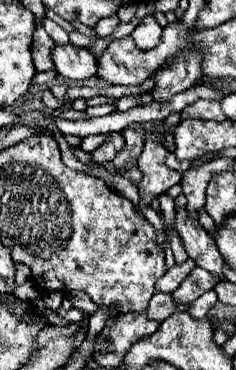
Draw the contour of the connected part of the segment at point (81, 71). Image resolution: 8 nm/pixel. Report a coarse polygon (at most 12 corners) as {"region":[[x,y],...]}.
{"region":[[54,44],[60,76],[82,82],[96,74],[90,50]]}

